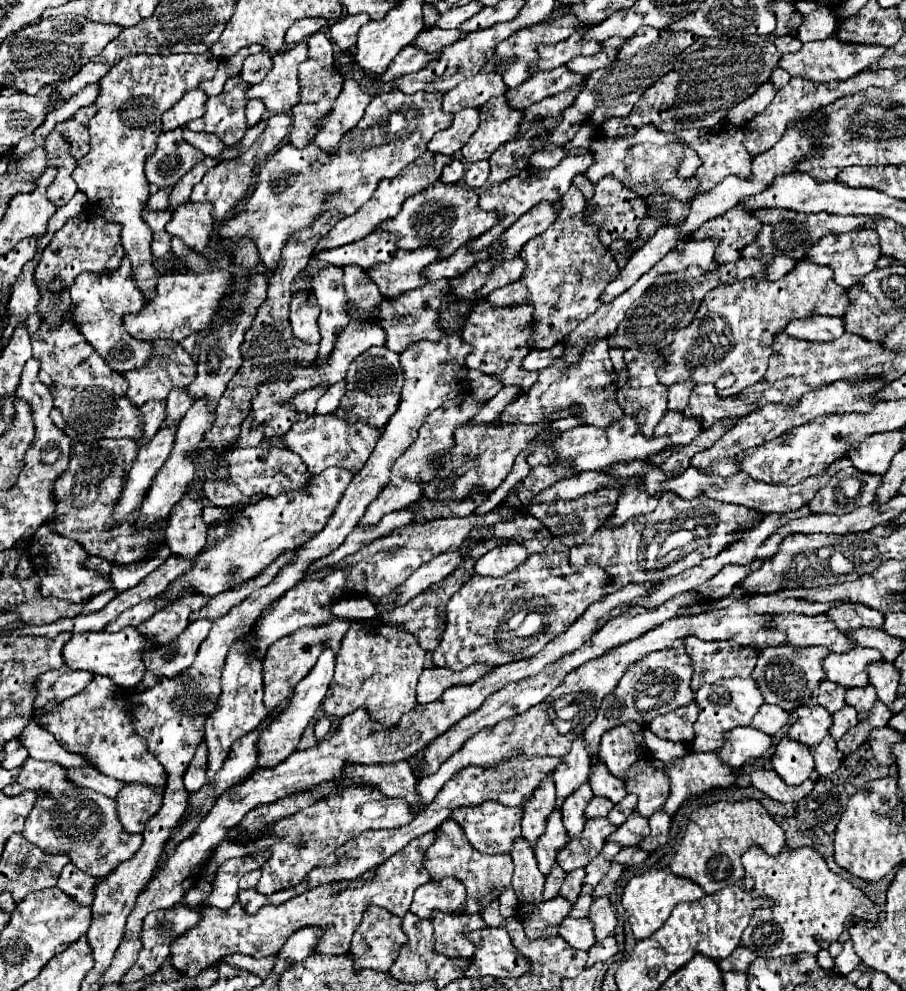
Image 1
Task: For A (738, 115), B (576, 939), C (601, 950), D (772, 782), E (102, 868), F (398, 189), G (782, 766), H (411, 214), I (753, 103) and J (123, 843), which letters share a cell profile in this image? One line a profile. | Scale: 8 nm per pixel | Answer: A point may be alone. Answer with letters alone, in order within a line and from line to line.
A I
B
C
D
E J
F
G
H

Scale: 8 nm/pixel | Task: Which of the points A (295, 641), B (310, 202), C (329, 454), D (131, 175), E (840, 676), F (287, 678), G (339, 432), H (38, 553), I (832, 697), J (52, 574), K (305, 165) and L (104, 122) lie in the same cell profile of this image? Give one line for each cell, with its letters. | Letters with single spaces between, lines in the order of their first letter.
A F
B K
C G
D L
E
H J
I

